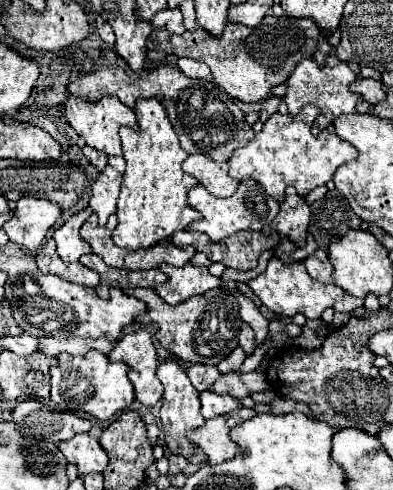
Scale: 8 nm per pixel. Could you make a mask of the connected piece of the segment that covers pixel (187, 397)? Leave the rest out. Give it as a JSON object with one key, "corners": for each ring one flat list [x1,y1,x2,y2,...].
{"corners":[[165,359,159,363,157,367,157,377,159,381,163,383,165,387,165,395,163,395,163,407,161,407,161,429,163,429,163,443,165,447,171,451,171,453,177,453,177,455,183,455,187,457,191,463,205,463,205,455,201,449,195,447,195,443,191,443,187,439,187,431,199,427,205,423,203,415,201,415,201,405,199,405,199,391,191,385,189,377,187,377,187,371,185,367,175,361,175,359]]}

